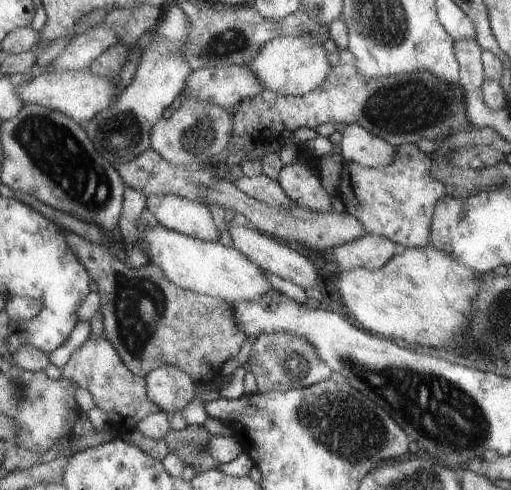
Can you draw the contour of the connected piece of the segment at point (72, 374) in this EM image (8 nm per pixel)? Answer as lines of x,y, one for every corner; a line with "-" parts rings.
88,337
64,363
60,369
60,379
66,379
74,383
80,389
86,389
92,395
94,407
102,409
110,417
114,417
124,427
134,427
134,423
142,421
148,415
162,413
166,417
174,417
174,413
158,409
148,397
146,397
146,381
142,377
134,377
120,361
112,345
104,337

